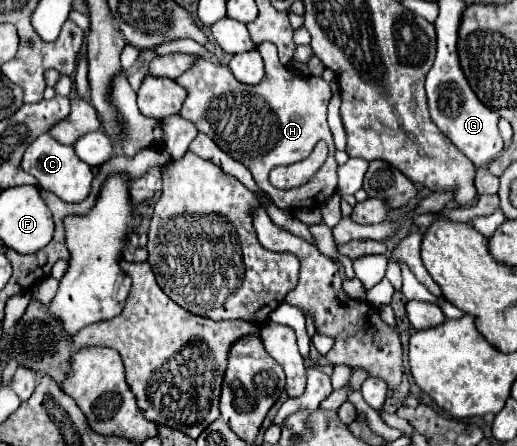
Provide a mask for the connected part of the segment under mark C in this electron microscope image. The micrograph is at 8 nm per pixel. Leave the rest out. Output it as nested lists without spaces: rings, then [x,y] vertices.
[[[44,134],[44,136],[38,136],[38,140],[34,140],[26,152],[24,152],[24,158],[22,158],[22,168],[32,174],[42,190],[50,190],[54,192],[58,198],[62,198],[64,202],[82,202],[88,194],[90,194],[90,188],[92,188],[92,170],[88,164],[84,164],[72,146],[64,146],[64,144],[58,144],[58,140],[54,140],[50,134]]]

